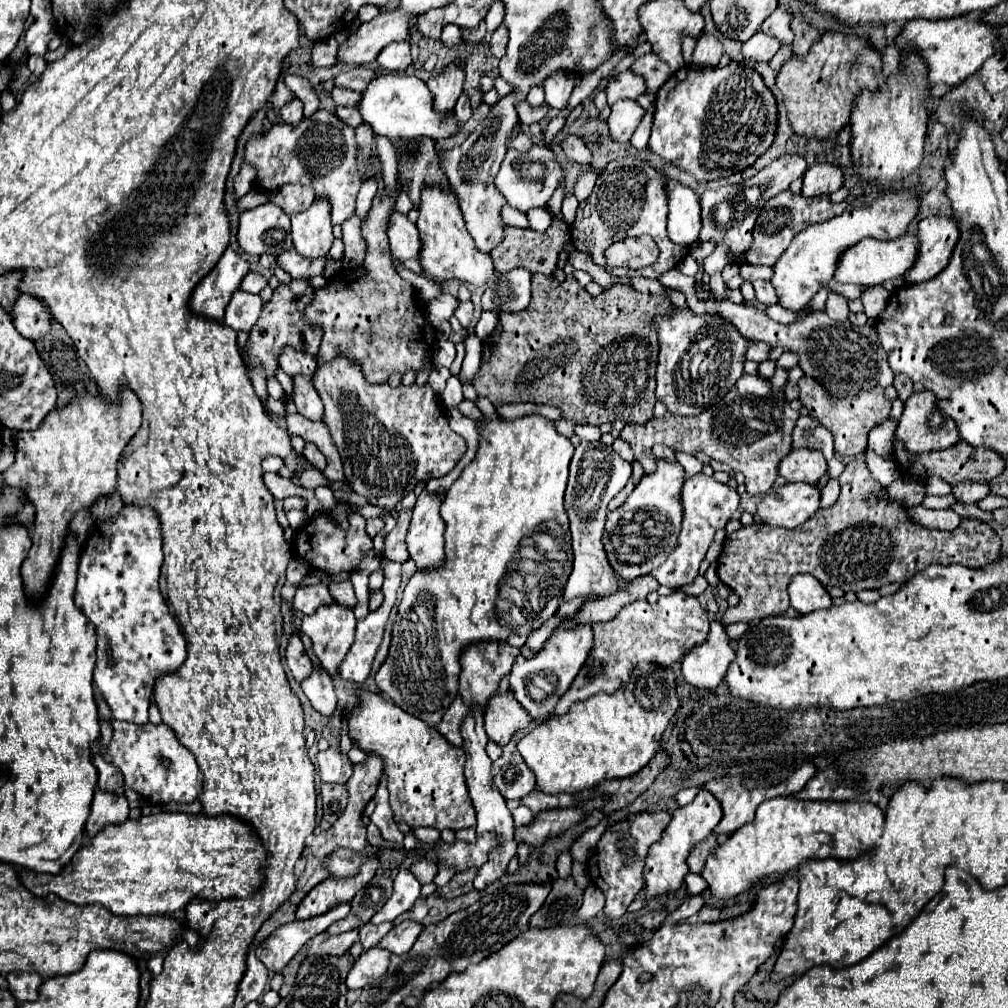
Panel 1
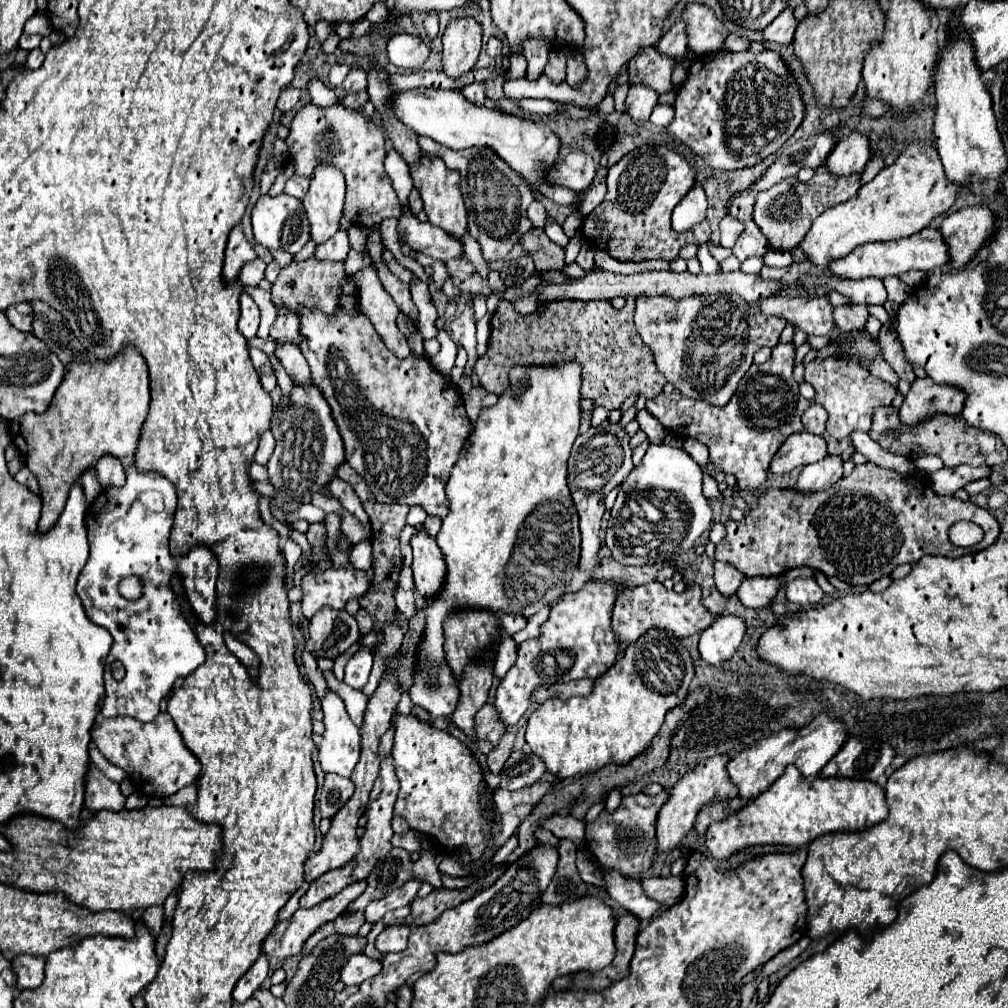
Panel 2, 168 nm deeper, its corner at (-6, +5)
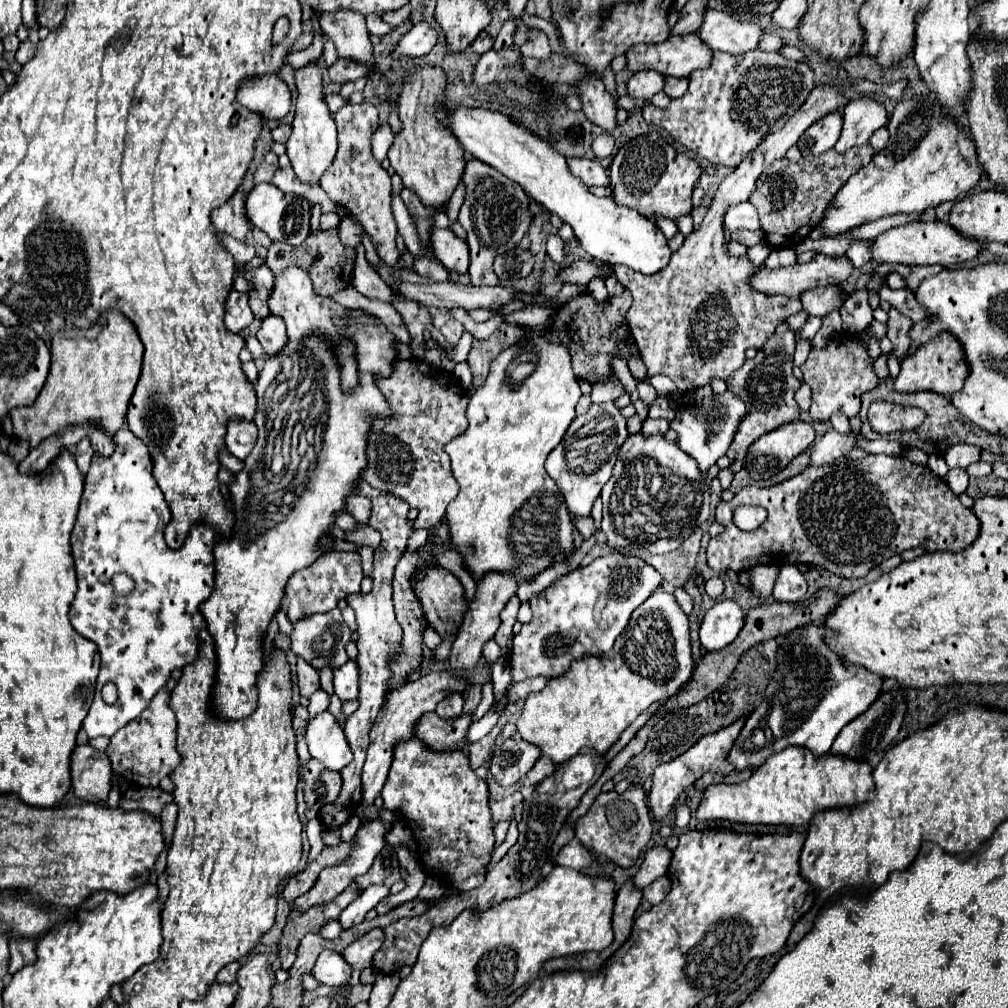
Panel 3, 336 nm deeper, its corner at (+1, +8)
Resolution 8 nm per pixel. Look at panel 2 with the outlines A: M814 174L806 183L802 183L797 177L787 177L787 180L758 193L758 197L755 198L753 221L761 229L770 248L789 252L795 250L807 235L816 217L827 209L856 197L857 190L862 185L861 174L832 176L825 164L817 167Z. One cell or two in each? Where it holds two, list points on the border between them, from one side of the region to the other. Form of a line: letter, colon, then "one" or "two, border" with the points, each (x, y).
A: one

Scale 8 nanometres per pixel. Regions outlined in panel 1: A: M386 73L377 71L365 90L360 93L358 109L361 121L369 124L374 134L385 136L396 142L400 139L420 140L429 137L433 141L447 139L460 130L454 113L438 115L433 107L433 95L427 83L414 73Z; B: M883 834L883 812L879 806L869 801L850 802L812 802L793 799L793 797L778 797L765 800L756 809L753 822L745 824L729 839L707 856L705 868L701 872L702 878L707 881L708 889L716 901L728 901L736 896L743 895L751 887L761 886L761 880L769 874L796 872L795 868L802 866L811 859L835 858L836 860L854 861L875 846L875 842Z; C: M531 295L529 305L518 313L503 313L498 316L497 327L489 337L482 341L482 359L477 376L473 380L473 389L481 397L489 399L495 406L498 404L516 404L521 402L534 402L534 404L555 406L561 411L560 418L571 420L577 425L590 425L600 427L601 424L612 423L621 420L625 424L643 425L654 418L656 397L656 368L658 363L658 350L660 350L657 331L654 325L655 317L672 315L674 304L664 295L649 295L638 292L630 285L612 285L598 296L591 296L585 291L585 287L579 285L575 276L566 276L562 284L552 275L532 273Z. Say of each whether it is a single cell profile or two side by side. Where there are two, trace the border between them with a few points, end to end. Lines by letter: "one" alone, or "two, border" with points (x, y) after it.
A: one
B: one
C: one

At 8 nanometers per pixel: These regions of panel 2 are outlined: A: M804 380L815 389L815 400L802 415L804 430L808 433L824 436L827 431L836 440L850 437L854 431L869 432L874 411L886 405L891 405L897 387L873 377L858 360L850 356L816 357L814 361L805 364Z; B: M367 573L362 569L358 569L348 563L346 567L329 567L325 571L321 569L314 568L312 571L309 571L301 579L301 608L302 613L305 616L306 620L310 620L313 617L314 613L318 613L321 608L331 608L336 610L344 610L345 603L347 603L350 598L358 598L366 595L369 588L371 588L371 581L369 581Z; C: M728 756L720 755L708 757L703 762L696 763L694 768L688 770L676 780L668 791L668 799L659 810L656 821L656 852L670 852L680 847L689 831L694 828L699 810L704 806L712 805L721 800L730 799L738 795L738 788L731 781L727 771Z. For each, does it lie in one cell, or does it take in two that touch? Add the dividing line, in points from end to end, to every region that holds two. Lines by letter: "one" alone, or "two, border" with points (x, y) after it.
A: two, border (813, 400), (818, 402), (827, 414), (826, 430)
B: one
C: one

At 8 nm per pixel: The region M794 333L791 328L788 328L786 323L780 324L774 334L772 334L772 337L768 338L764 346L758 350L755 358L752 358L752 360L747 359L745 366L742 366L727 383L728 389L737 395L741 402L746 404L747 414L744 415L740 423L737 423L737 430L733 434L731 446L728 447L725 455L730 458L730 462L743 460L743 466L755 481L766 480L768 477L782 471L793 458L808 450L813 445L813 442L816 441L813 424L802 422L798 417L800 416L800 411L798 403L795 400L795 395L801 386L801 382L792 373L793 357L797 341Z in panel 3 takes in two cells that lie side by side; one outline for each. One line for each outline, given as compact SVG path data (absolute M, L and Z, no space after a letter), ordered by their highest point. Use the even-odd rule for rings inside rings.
M786 323L780 324L772 337L768 338L764 346L758 350L755 358L747 359L745 366L742 366L727 383L728 389L737 395L747 407L747 414L744 415L740 423L737 423L737 430L733 434L731 446L728 447L725 454L730 458L730 462L746 461L748 450L752 444L756 443L756 440L772 430L777 430L780 426L799 420L800 411L795 395L801 382L792 373L797 341L794 333Z
M795 422L764 434L750 446L744 467L755 481L766 480L786 468L788 463L813 445L814 428L810 422Z

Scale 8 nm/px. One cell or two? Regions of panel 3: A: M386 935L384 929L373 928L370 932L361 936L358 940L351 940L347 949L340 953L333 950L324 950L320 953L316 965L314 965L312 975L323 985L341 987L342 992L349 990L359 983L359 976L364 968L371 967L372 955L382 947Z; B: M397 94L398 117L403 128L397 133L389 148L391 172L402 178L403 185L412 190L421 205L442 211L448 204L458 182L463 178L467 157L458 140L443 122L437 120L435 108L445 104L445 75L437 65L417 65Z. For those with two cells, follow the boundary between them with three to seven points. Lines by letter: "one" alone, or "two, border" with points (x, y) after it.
A: two, border (341, 952), (351, 966), (351, 975), (342, 988)
B: one

